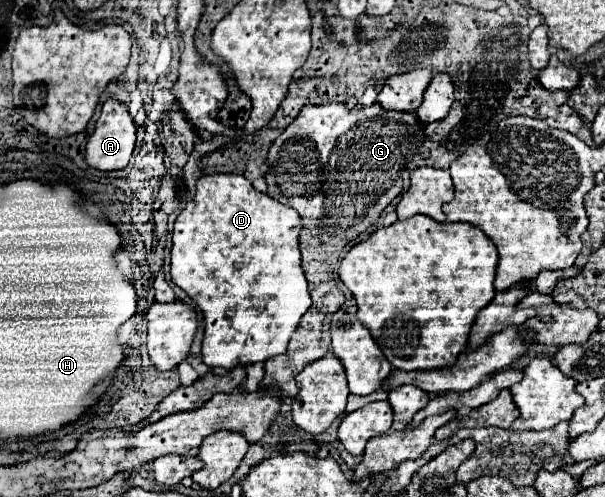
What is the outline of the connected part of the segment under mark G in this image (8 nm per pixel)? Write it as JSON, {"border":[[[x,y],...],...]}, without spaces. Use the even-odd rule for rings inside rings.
{"border":[[[344,103],[326,105],[306,105],[290,127],[272,143],[268,151],[268,195],[272,199],[280,197],[310,197],[312,201],[286,201],[288,207],[296,209],[302,219],[300,233],[300,253],[302,265],[308,277],[308,289],[312,297],[312,307],[304,313],[300,327],[290,339],[288,351],[280,357],[266,361],[266,375],[262,387],[278,385],[284,395],[296,397],[296,375],[318,357],[330,351],[330,317],[344,305],[344,295],[336,285],[328,285],[326,279],[336,279],[336,267],[344,251],[356,243],[370,223],[362,219],[378,195],[362,195],[374,179],[402,179],[406,165],[412,161],[418,145],[424,141],[424,125],[414,113],[384,111],[380,105],[366,109],[348,107]],[[356,223],[358,227],[356,235]]]}

